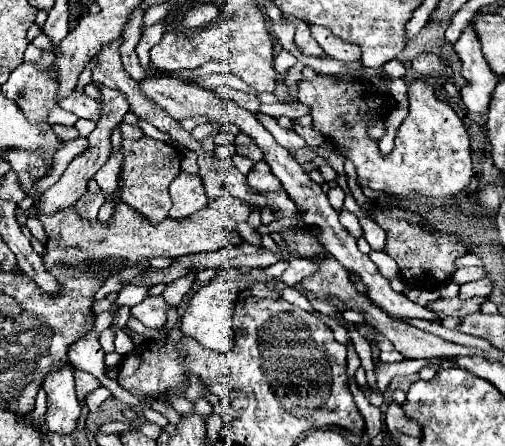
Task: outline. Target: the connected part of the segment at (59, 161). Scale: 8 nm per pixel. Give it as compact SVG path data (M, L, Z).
M82 137L70 142L65 142L64 146L54 155L55 164L50 171L50 174L37 184L38 192L44 193L48 188L58 182L69 163L76 155L84 151L87 146L88 144L86 139Z

